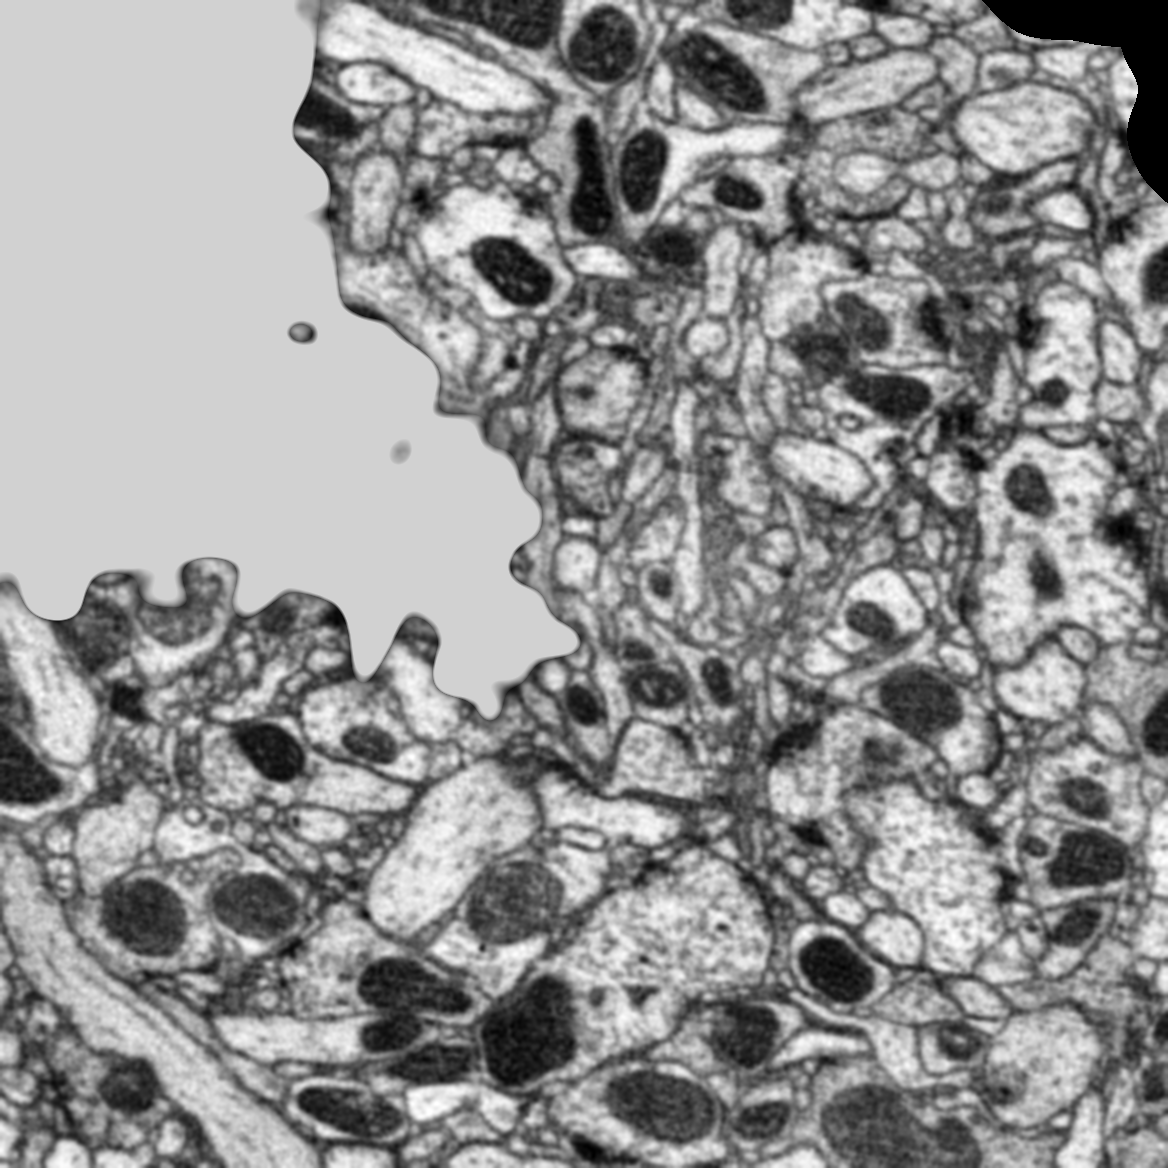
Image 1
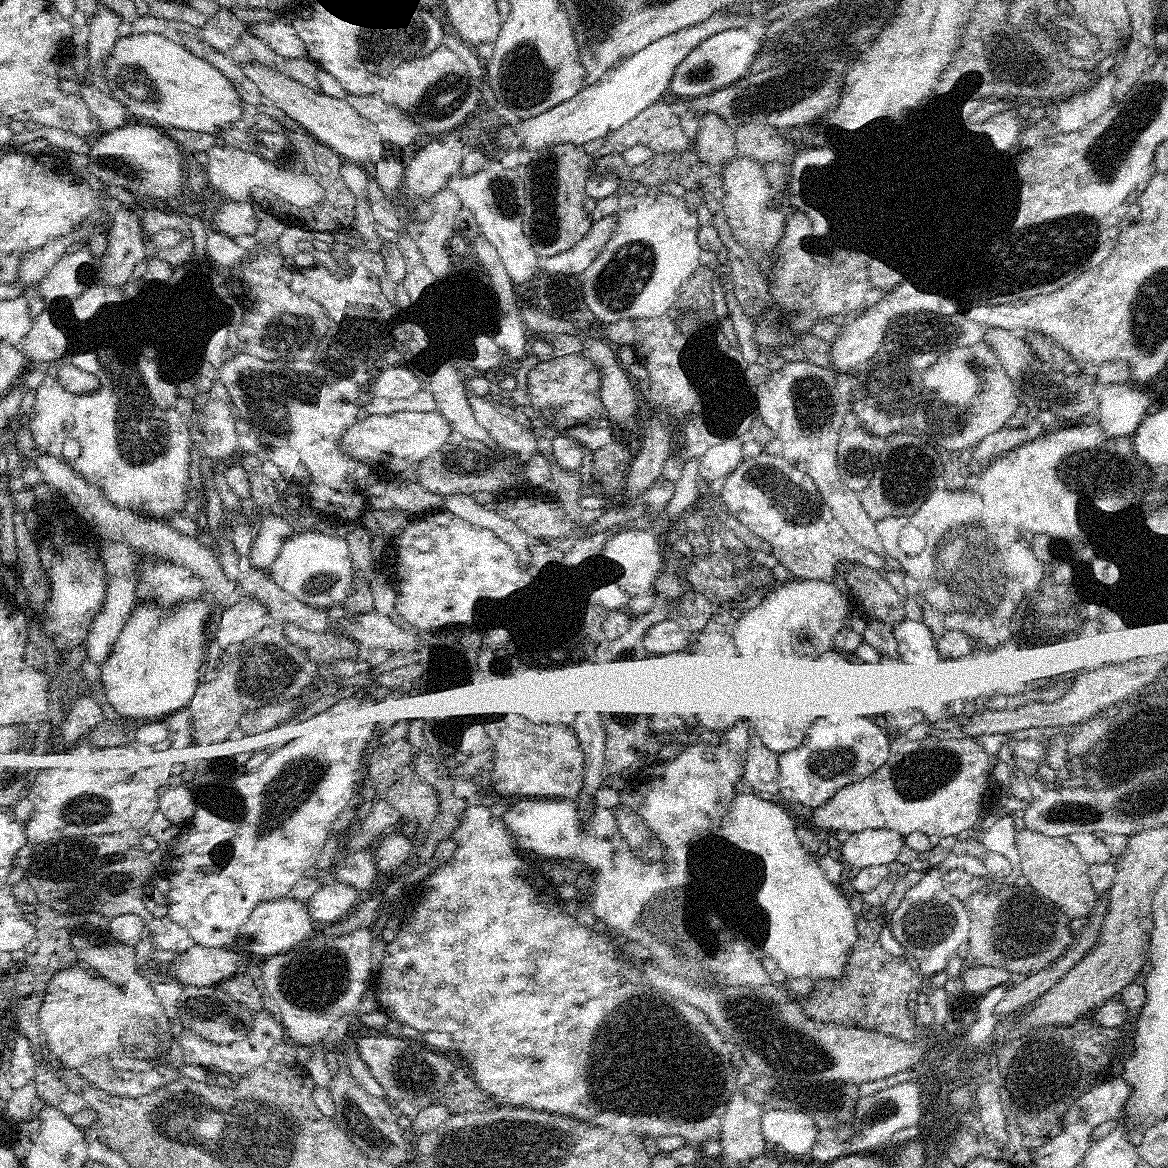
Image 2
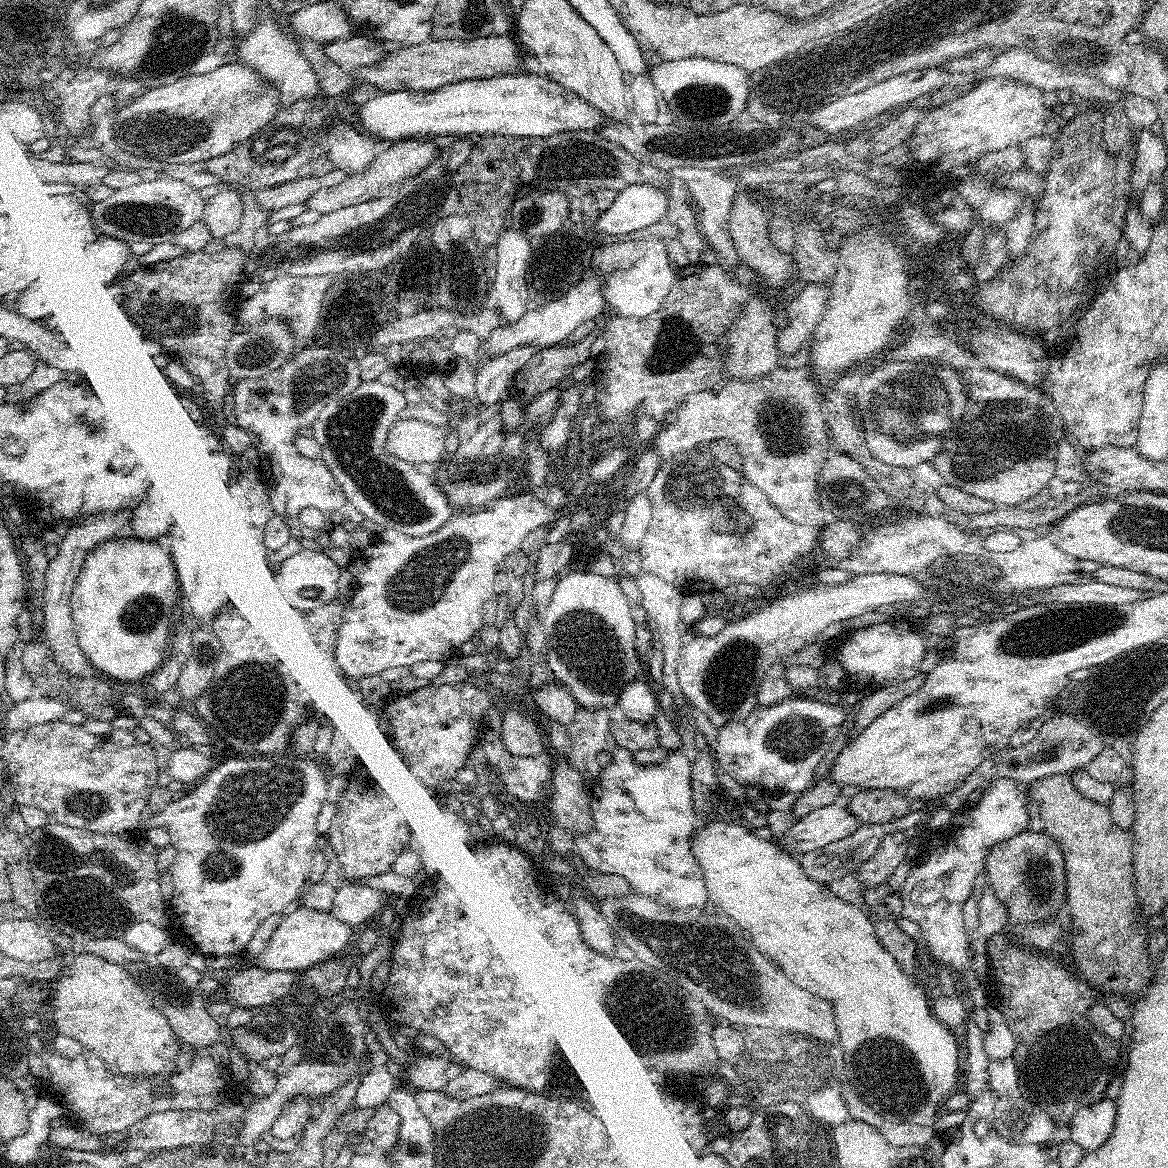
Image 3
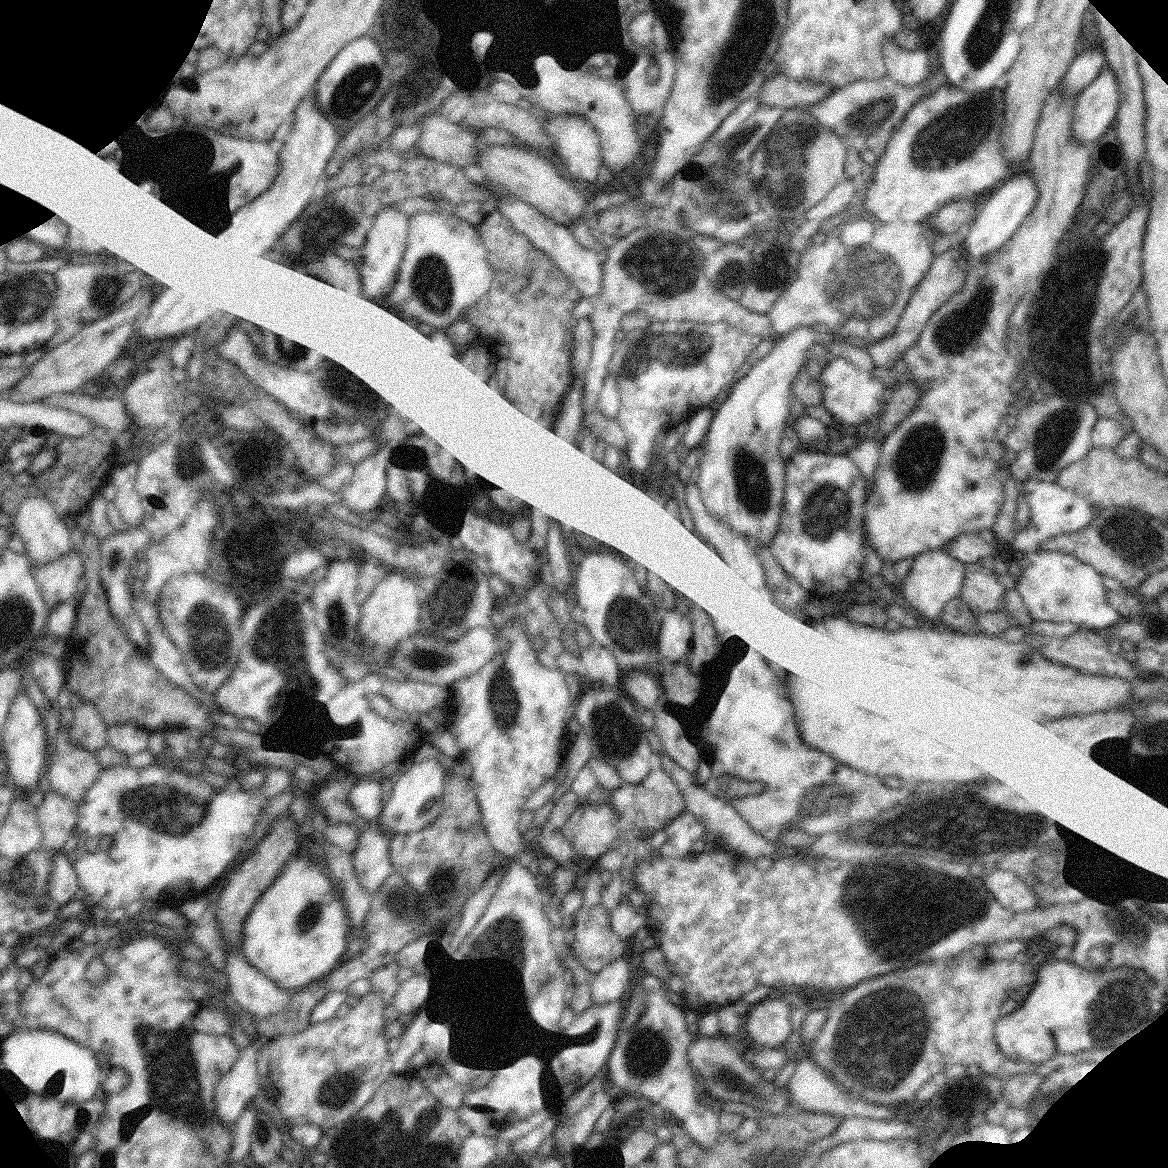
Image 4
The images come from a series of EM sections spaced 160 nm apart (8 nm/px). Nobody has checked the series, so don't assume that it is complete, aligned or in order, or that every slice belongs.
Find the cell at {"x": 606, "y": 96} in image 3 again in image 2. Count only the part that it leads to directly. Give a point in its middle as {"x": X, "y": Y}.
{"x": 533, "y": 64}

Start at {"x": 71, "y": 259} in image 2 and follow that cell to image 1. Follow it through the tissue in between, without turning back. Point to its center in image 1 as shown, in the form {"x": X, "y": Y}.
{"x": 1121, "y": 358}

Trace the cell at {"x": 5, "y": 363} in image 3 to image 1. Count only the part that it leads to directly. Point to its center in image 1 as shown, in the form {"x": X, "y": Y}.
{"x": 1114, "y": 404}

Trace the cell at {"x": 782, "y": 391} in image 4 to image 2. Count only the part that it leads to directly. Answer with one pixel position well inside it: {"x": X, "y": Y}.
{"x": 772, "y": 645}

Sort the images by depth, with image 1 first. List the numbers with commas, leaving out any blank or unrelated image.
1, 2, 4, 3

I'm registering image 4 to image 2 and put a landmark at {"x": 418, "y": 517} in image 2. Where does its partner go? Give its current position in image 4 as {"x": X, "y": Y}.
{"x": 458, "y": 698}

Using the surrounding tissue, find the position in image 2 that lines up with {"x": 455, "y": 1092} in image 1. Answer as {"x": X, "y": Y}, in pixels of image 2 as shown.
{"x": 754, "y": 1123}

